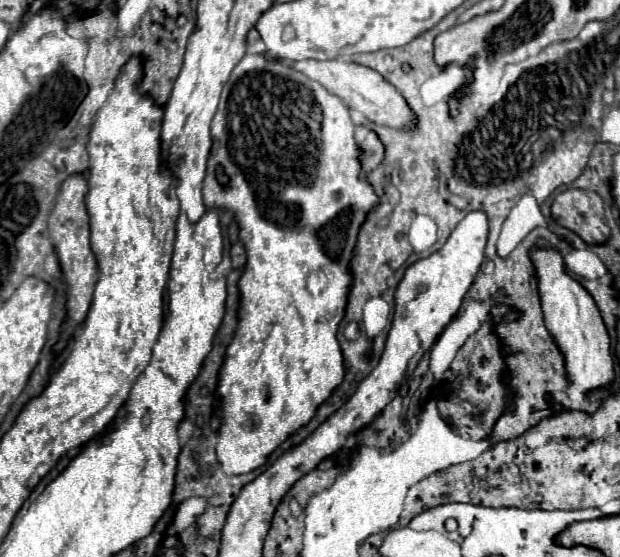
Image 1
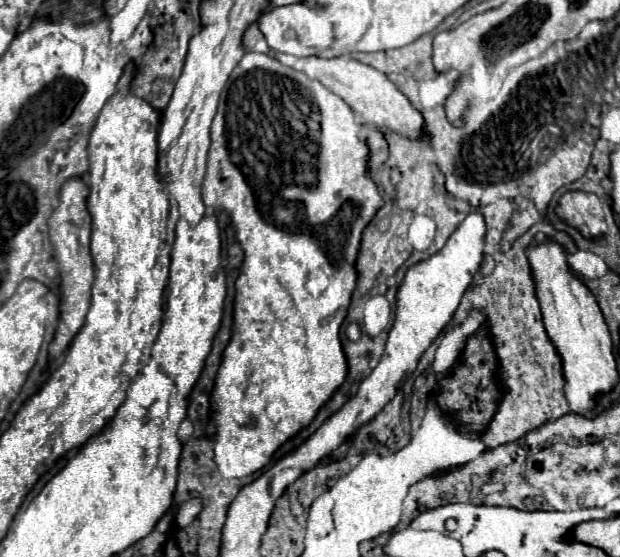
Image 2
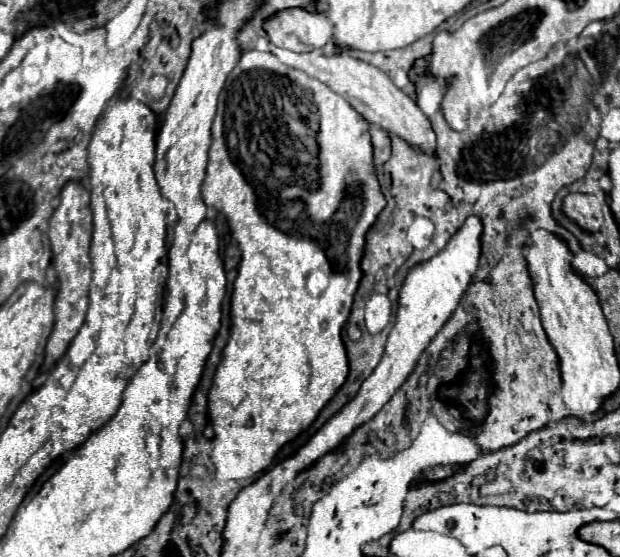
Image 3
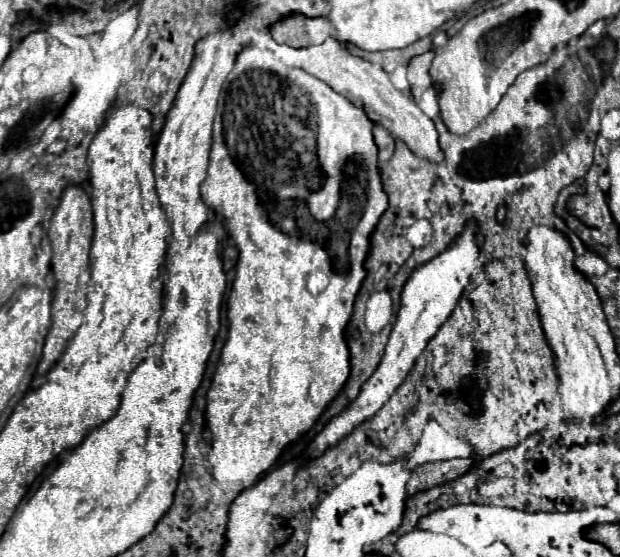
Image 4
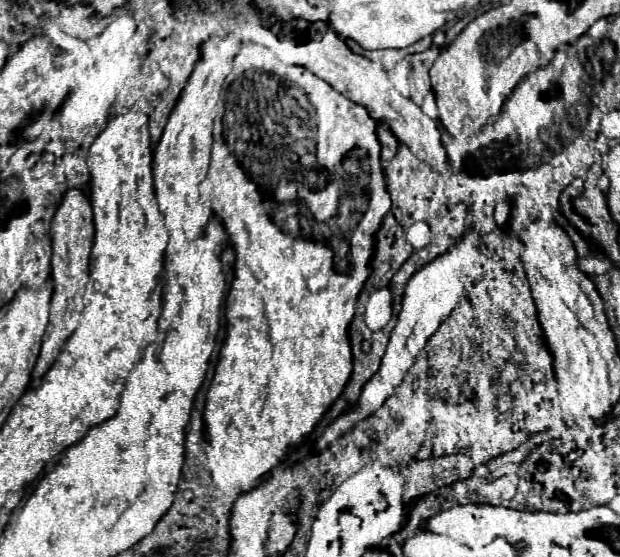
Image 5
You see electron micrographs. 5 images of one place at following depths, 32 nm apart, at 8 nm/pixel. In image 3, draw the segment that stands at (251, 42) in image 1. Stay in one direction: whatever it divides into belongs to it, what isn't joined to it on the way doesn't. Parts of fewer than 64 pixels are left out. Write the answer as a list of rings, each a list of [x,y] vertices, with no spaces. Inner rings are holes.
[[[242,28],[242,32],[236,38],[238,46],[242,48],[242,54],[248,50],[258,50],[258,52],[270,52],[272,56],[276,56],[276,62],[282,62],[290,68],[302,70],[308,76],[324,82],[332,92],[340,94],[356,112],[362,114],[362,118],[370,124],[370,126],[378,126],[390,134],[396,134],[400,138],[404,138],[406,142],[426,150],[426,152],[434,152],[434,142],[436,142],[436,134],[432,132],[426,114],[416,106],[416,102],[412,102],[402,90],[398,90],[392,80],[378,68],[356,60],[352,56],[348,56],[346,52],[335,54],[335,46],[329,42],[324,47],[324,52],[308,52],[308,54],[294,54],[289,50],[284,50],[274,46],[267,35],[261,31],[252,32]]]

